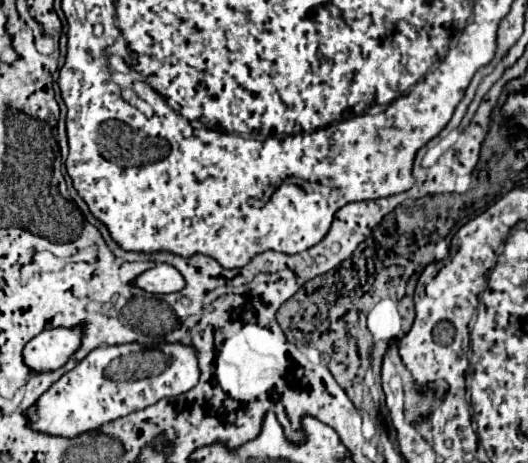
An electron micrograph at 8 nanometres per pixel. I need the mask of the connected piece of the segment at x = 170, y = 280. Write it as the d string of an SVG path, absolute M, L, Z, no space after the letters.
M157 264L155 268L143 272L135 284L151 294L169 294L169 292L179 292L185 286L183 276L175 266L171 264Z

